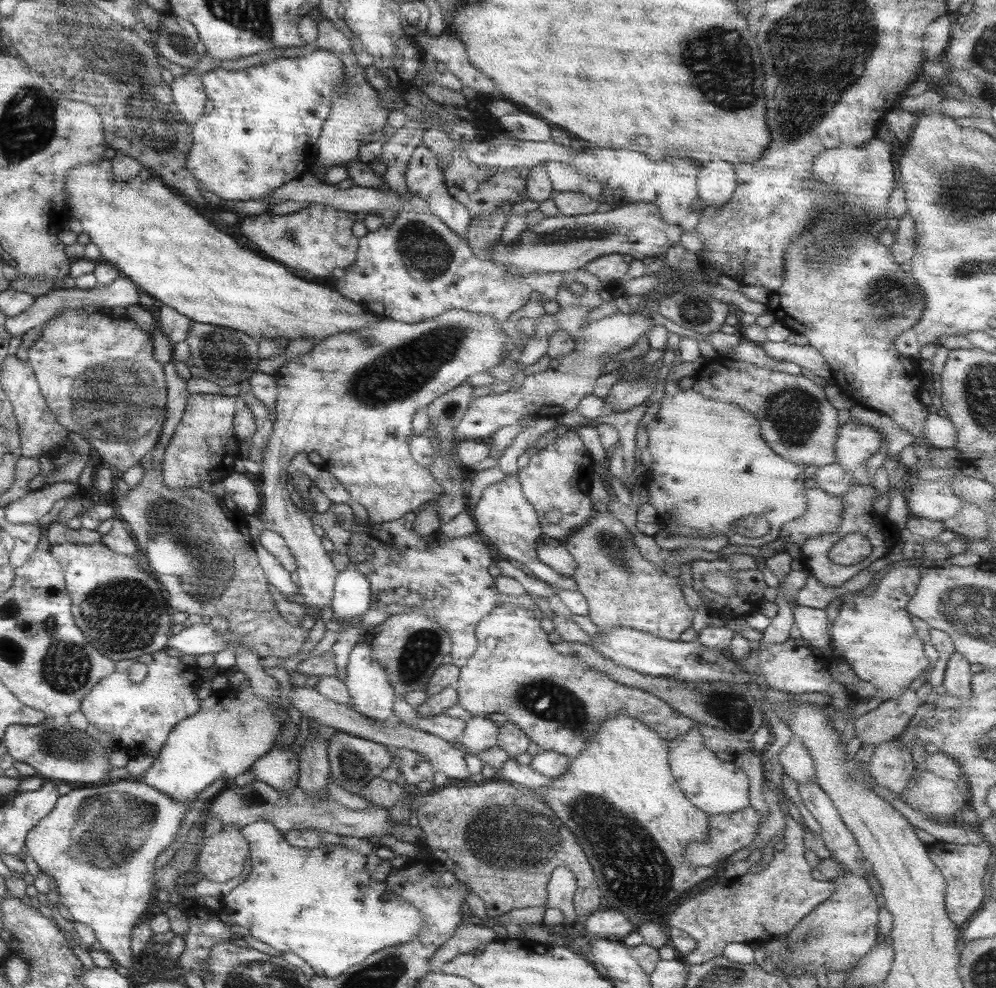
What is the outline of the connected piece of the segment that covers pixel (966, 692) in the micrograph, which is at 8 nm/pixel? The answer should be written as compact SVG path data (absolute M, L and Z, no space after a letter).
M958 651L951 654L943 679L944 688L949 695L963 701L967 701L971 697L973 673L970 667L970 662Z

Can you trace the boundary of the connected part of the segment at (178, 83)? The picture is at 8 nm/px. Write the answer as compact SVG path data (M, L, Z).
M192 72L178 76L174 78L170 89L176 110L184 123L192 127L205 115L205 103L208 100L200 76Z

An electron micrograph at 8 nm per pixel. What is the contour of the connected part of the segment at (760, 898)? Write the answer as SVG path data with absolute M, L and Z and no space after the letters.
M781 810L786 818L786 827L783 829L785 834L784 842L786 845L783 850L775 851L768 866L760 871L747 872L742 876L732 879L727 885L720 883L696 894L694 897L686 898L669 916L668 926L685 932L696 940L696 948L686 956L682 956L683 962L688 965L699 965L708 962L723 954L727 944L732 942L749 943L758 945L761 942L778 939L780 934L787 934L792 927L810 914L820 903L824 902L834 890L831 881L821 881L812 878L812 867L805 859L804 841L808 832L802 828L789 812Z

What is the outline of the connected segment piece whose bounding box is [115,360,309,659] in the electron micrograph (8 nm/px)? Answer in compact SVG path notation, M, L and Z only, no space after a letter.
M174 360L163 364L165 381L167 384L167 413L166 420L160 435L160 440L153 450L152 470L146 470L142 481L137 487L130 488L128 494L116 494L116 517L121 519L135 539L138 549L148 558L152 568L152 576L164 589L166 602L173 612L186 612L198 616L211 618L223 616L229 622L229 630L235 634L235 639L248 652L258 654L261 659L269 656L278 658L294 658L300 656L301 646L308 637L309 632L304 632L301 623L292 625L284 621L278 612L276 602L270 593L268 580L263 574L256 552L254 552L253 539L249 536L248 522L245 514L232 507L228 500L214 494L204 492L199 487L193 486L186 490L170 490L161 479L161 462L168 442L178 426L189 397L186 389L186 380L182 379L176 369Z

